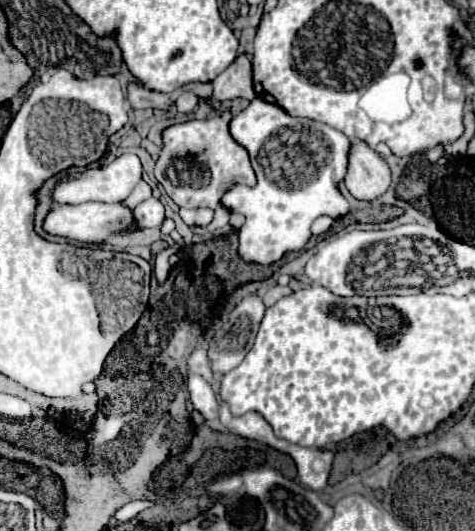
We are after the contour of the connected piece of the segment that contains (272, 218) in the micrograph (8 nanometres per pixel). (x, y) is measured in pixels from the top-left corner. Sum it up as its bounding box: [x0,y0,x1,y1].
[222,97,350,265]

